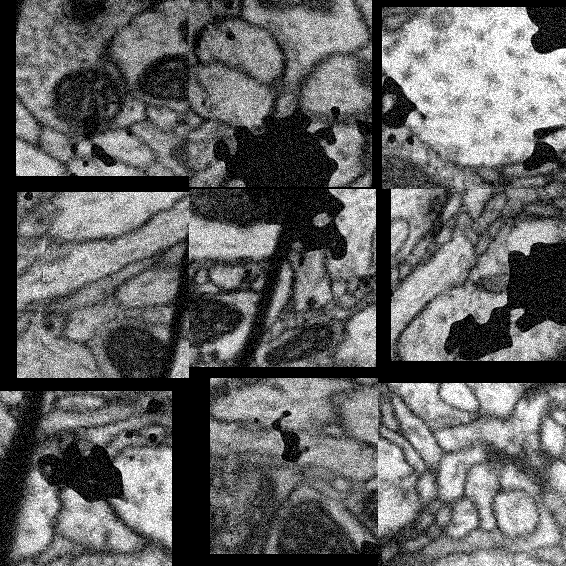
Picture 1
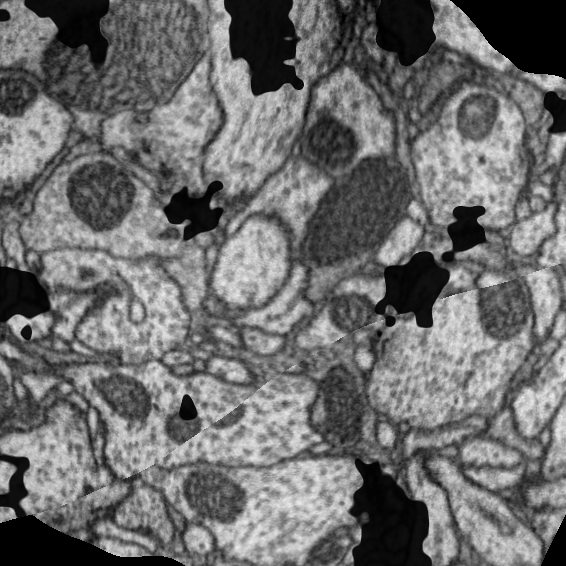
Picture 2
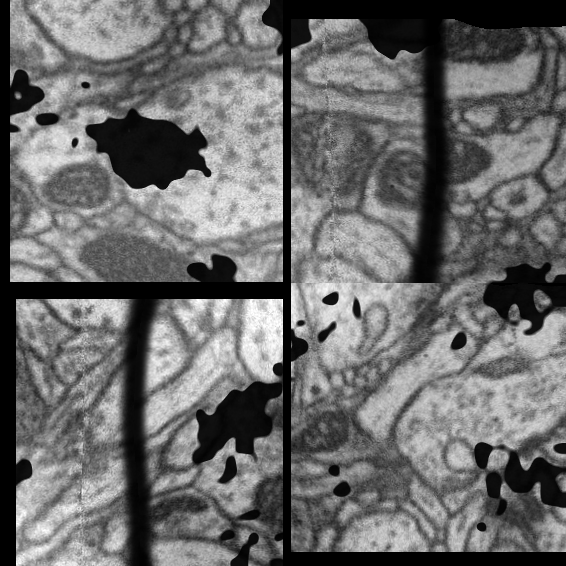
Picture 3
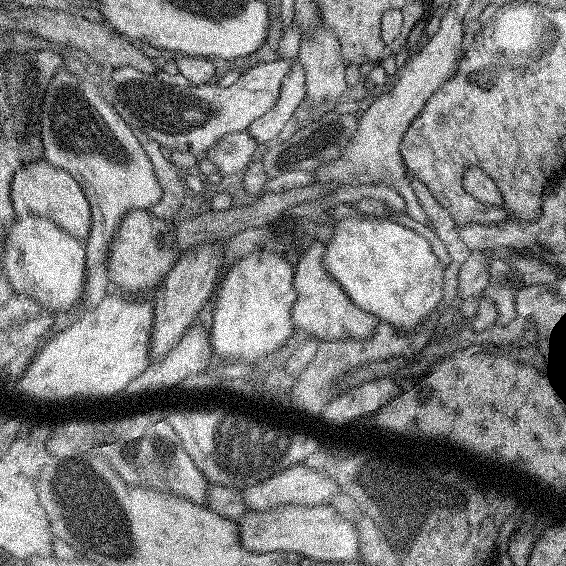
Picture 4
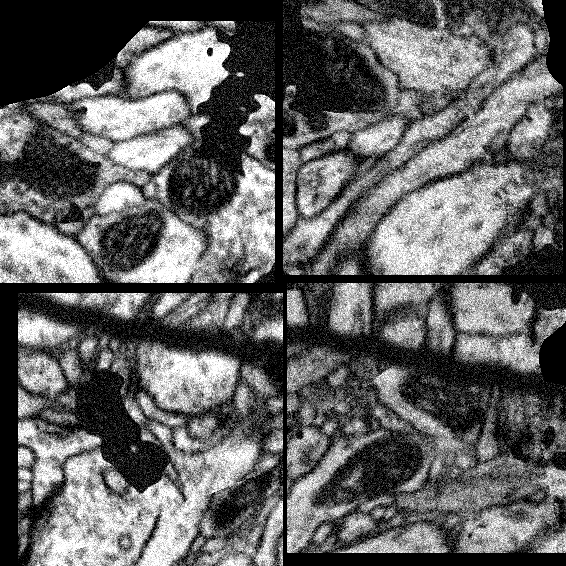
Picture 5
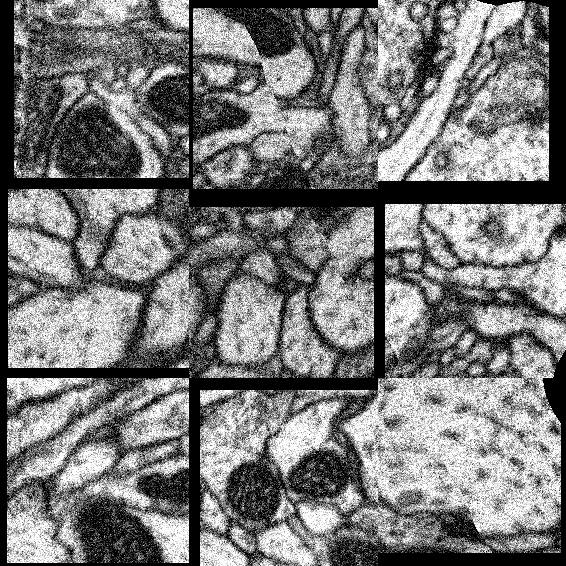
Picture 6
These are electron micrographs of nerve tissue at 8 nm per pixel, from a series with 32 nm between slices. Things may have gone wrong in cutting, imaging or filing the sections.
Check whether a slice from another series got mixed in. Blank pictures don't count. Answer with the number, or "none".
2

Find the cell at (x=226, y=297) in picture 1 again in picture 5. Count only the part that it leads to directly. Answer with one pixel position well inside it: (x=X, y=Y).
(x=351, y=471)

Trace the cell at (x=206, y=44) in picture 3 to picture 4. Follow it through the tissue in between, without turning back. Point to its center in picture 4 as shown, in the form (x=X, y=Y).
(x=485, y=316)

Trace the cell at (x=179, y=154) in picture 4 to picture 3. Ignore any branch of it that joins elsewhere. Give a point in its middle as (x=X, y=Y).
(x=461, y=211)

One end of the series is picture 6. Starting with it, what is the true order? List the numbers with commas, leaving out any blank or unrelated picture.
6, 5, 4, 1, 3

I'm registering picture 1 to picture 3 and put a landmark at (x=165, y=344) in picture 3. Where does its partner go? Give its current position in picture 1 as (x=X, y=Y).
(x=353, y=148)

